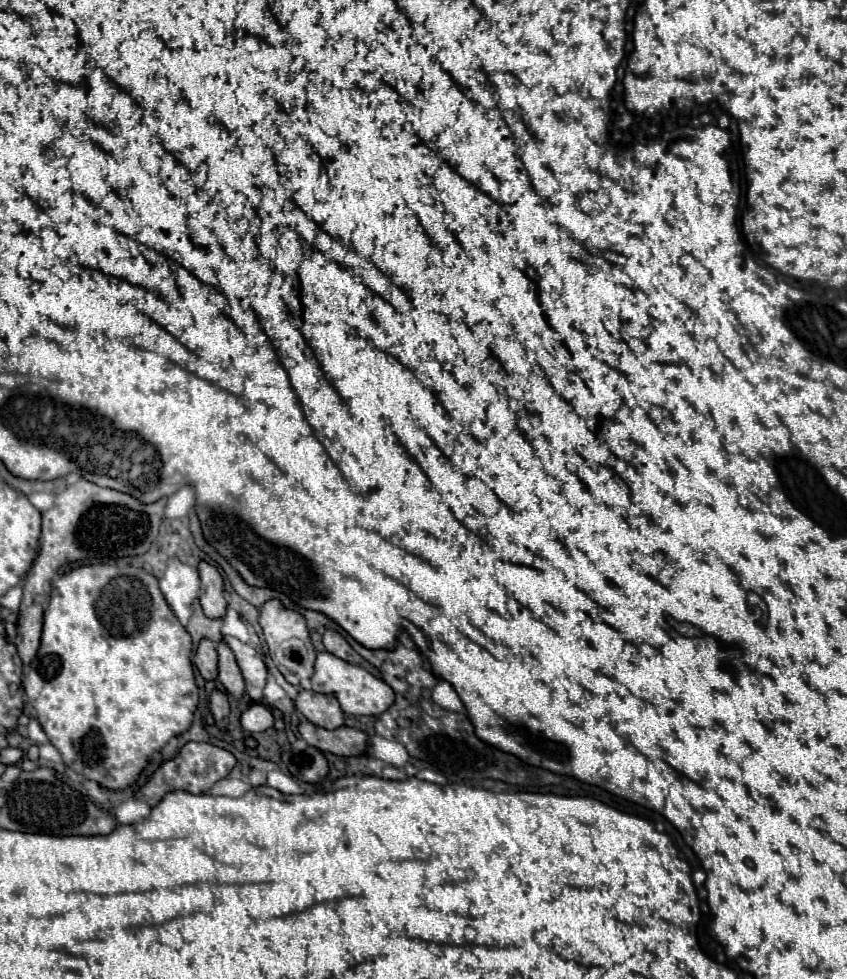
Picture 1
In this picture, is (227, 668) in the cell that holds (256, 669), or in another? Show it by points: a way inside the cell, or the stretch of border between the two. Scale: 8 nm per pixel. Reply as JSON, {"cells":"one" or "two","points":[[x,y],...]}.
{"cells":"two","points":[[221,641],[230,647],[230,650],[232,650],[234,656],[236,657],[238,668],[240,668],[240,672],[244,677],[246,696]]}

